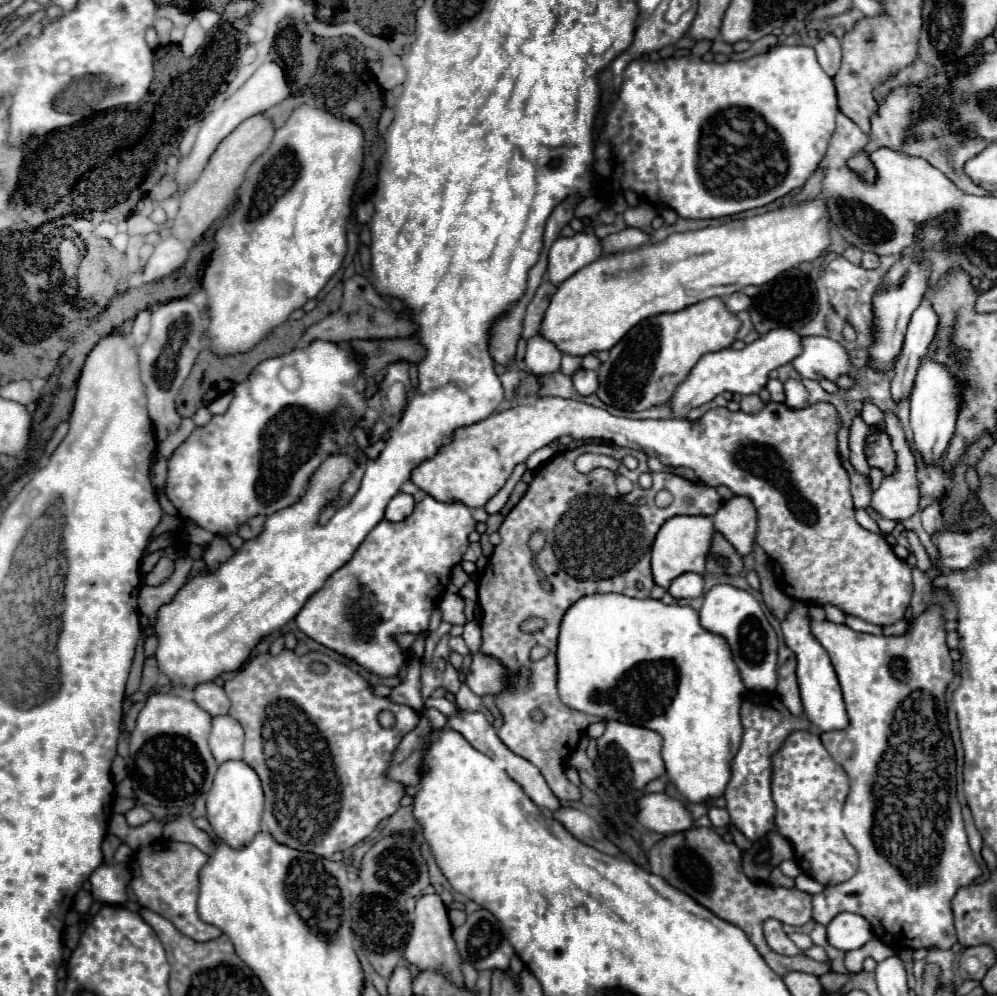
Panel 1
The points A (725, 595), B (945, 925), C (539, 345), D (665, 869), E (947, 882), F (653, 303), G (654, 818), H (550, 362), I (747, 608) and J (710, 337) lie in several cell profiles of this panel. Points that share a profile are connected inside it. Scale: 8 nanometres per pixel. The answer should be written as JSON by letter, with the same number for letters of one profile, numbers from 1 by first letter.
{"A":1,"B":2,"C":3,"D":4,"E":2,"F":5,"G":6,"H":3,"I":1,"J":7}

